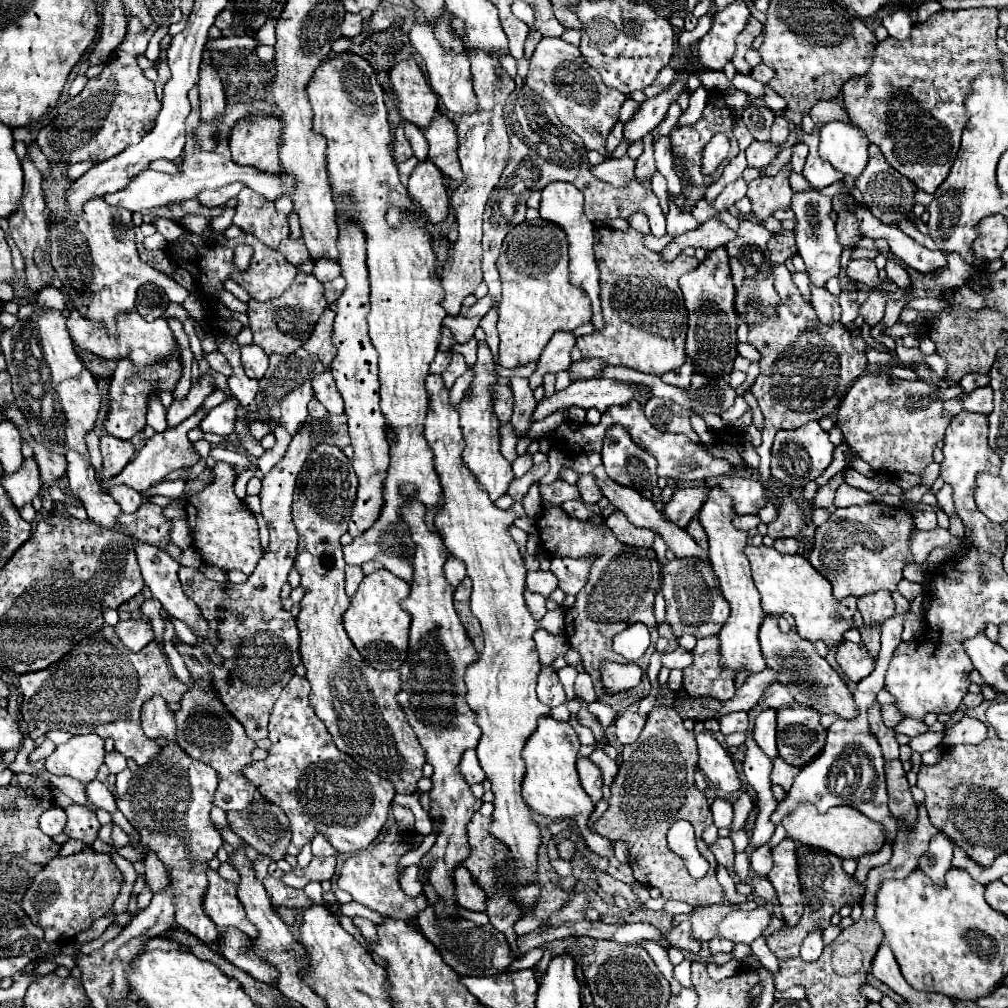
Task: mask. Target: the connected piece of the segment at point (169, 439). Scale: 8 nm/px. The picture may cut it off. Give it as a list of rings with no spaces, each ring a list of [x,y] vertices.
[[[198,411],[198,413],[194,413],[192,417],[188,417],[186,421],[182,421],[182,425],[176,425],[174,429],[168,427],[164,433],[156,433],[152,439],[148,439],[146,445],[140,449],[138,457],[136,457],[134,461],[130,461],[130,463],[124,467],[124,471],[122,471],[120,475],[116,475],[116,477],[112,477],[112,479],[100,483],[100,487],[104,489],[104,493],[108,493],[114,485],[126,485],[126,487],[130,487],[130,489],[136,489],[138,493],[144,493],[150,485],[160,483],[170,471],[196,465],[198,459],[200,459],[200,455],[198,455],[198,451],[195,451],[193,443],[188,439],[186,433],[188,433],[190,429],[198,427],[202,419],[204,419],[204,413]]]

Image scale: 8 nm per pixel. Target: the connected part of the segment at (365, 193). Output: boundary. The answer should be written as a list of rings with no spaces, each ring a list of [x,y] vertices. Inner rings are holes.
[[[342,53],[316,69],[306,93],[314,111],[312,131],[328,141],[328,173],[332,179],[334,201],[340,203],[346,195],[350,195],[354,203],[336,205],[336,221],[350,221],[358,225],[366,237],[366,265],[370,277],[368,333],[374,349],[378,351],[380,409],[396,435],[390,447],[390,467],[384,487],[386,505],[378,521],[366,533],[342,547],[344,561],[348,565],[380,561],[390,573],[410,583],[414,543],[406,525],[400,525],[402,517],[392,523],[392,507],[402,507],[410,499],[422,501],[428,507],[426,523],[434,529],[432,519],[438,509],[438,499],[442,497],[442,487],[434,473],[434,453],[430,453],[426,445],[422,421],[428,413],[424,379],[428,375],[428,365],[436,355],[442,319],[446,317],[442,307],[444,289],[436,271],[438,261],[432,249],[432,235],[422,225],[422,213],[414,207],[408,191],[398,179],[398,169],[390,149],[392,137],[388,109],[384,109],[384,91],[374,69],[364,57]],[[392,205],[402,209],[406,215],[396,227],[386,221],[386,213]],[[400,483],[414,483],[418,489],[412,495],[404,495],[400,491]]]

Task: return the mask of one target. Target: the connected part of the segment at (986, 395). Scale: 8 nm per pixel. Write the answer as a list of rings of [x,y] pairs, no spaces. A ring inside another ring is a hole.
[[[980,387],[966,395],[964,399],[964,409],[972,413],[982,413],[990,415],[992,413],[992,389],[990,387]]]

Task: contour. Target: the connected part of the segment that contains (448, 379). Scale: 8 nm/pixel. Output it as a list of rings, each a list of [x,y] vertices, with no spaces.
[[[452,355],[452,361],[450,361],[450,367],[442,373],[442,379],[444,379],[444,383],[446,383],[446,387],[450,389],[452,385],[454,385],[454,381],[460,377],[460,375],[464,375],[466,373],[466,363],[464,363],[464,357],[462,355]]]

